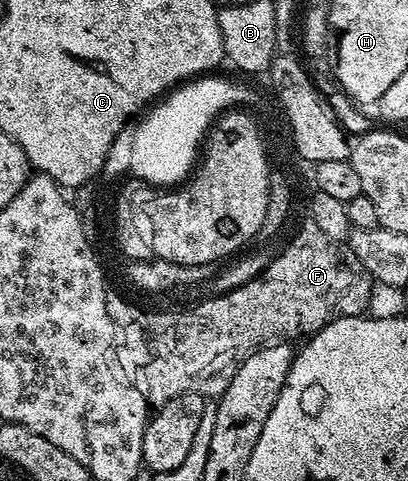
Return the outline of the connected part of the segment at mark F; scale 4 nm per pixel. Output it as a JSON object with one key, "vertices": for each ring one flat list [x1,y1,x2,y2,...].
{"vertices":[[316,228,303,230,287,247,276,253,275,258,262,274,227,293,200,301,200,306,170,314,167,310,152,309,143,312,112,306,109,316,121,331,121,354,131,366,139,366,137,385,147,398,148,407,158,408,182,394,198,392,204,396,218,396,233,380,237,368,261,346,277,346,290,343,290,338,302,339,318,332,336,318,354,318,367,310,371,299,373,279,357,260,350,245,335,242]]}

